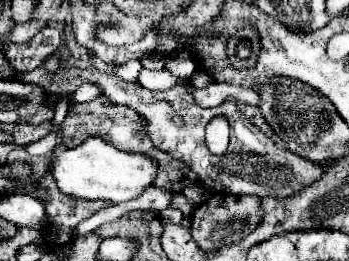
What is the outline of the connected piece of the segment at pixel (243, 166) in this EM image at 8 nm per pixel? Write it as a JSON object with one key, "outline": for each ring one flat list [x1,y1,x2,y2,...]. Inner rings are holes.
{"outline":[[62,64,56,74,50,74,50,78,56,82,66,82,66,84,72,84,76,80,94,82,102,88,106,98,112,100,114,104,124,104,132,110,138,110,140,116,146,116,150,140,154,142,154,146,166,150,174,158,190,164,192,170,200,176,202,186,210,192,242,192,242,194,288,198,294,192,298,192,300,188,318,180,318,176,322,174,320,166,312,164,310,160,306,160,306,158,286,150,284,146,276,144,274,140,270,140,256,124,248,122,242,116,238,106,220,104,220,106,208,108,208,110,200,108,194,102,194,98,188,94,186,86,174,86,174,88,164,90,164,92,152,92,152,90,146,90,138,84,124,82,122,78,106,76,106,74,102,74,98,70,90,70,90,68,80,70,72,64],[214,116,226,116,230,122,230,128,232,128,230,148,224,156,214,156,206,148,204,130,206,130,206,124]]}

